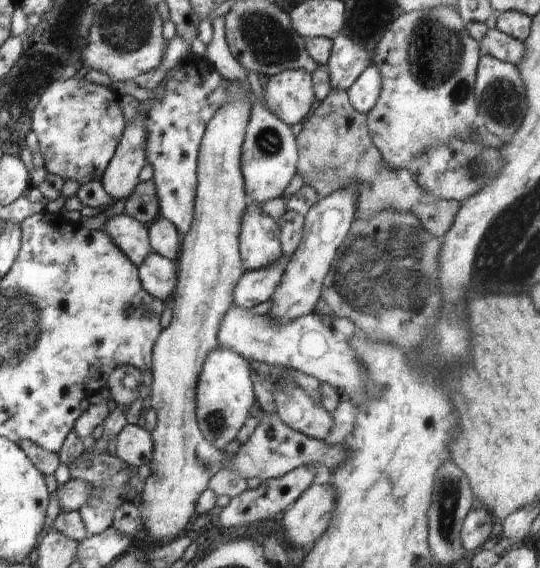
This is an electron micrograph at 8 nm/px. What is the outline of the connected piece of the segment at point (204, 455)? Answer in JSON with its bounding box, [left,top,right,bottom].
[141,82,256,545]

